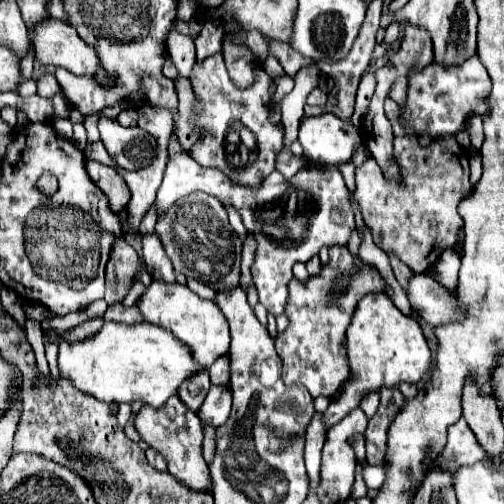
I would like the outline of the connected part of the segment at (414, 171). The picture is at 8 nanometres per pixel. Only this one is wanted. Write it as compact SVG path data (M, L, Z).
M391 98L385 100L384 114L392 122L392 128L394 128L394 154L396 154L396 162L400 162L402 180L388 182L380 166L372 158L368 158L360 168L356 168L354 200L360 208L364 224L372 232L374 244L380 246L384 252L394 252L414 274L426 274L432 268L432 258L438 258L444 250L458 248L460 230L462 230L462 218L458 214L458 204L472 192L468 154L452 138L432 142L430 146L420 146L414 136L406 136L400 126L398 104Z

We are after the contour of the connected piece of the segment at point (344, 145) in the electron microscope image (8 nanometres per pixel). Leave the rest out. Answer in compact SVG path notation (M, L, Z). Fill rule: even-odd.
M334 114L304 118L298 140L306 160L326 164L350 162L362 142L360 130L352 122L340 122Z

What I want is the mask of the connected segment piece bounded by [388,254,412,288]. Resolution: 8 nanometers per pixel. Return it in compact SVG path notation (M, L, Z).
M388 254L388 256L390 256L390 264L392 264L392 270L394 270L398 282L402 284L402 288L406 288L406 286L408 286L408 280L404 280L404 278L410 278L412 274L408 272L408 268L406 268L394 254Z

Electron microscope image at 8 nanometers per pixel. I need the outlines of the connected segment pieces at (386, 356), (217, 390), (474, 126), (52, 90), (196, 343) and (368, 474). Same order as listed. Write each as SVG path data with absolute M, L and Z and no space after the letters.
M370 292L356 304L352 322L350 322L350 326L346 330L346 338L348 338L348 366L350 366L354 378L346 380L342 384L340 392L332 398L328 410L322 414L326 430L330 430L336 422L340 422L348 412L358 408L362 396L366 396L368 392L376 392L380 388L392 388L392 386L398 386L400 382L416 384L422 378L422 374L428 370L428 366L430 366L430 348L426 344L426 338L424 338L422 328L418 326L416 318L404 316L384 292Z
M212 386L204 404L200 406L200 410L196 414L202 424L218 428L228 420L230 408L232 408L232 392L228 388Z
M480 116L470 118L468 134L470 134L470 152L478 152L482 148L482 142L484 142L484 130L482 130Z
M44 74L37 83L37 93L42 97L53 97L61 88L53 74Z
M152 280L152 284L140 296L138 308L150 324L170 330L172 334L176 334L176 338L190 346L194 360L204 368L212 366L220 356L226 356L230 350L230 328L224 314L220 312L216 302L196 296L188 286Z
M366 466L364 472L362 472L362 476L364 476L364 482L366 482L366 486L368 486L370 490L378 490L378 488L384 484L386 472L384 472L384 468L372 468L372 466Z

